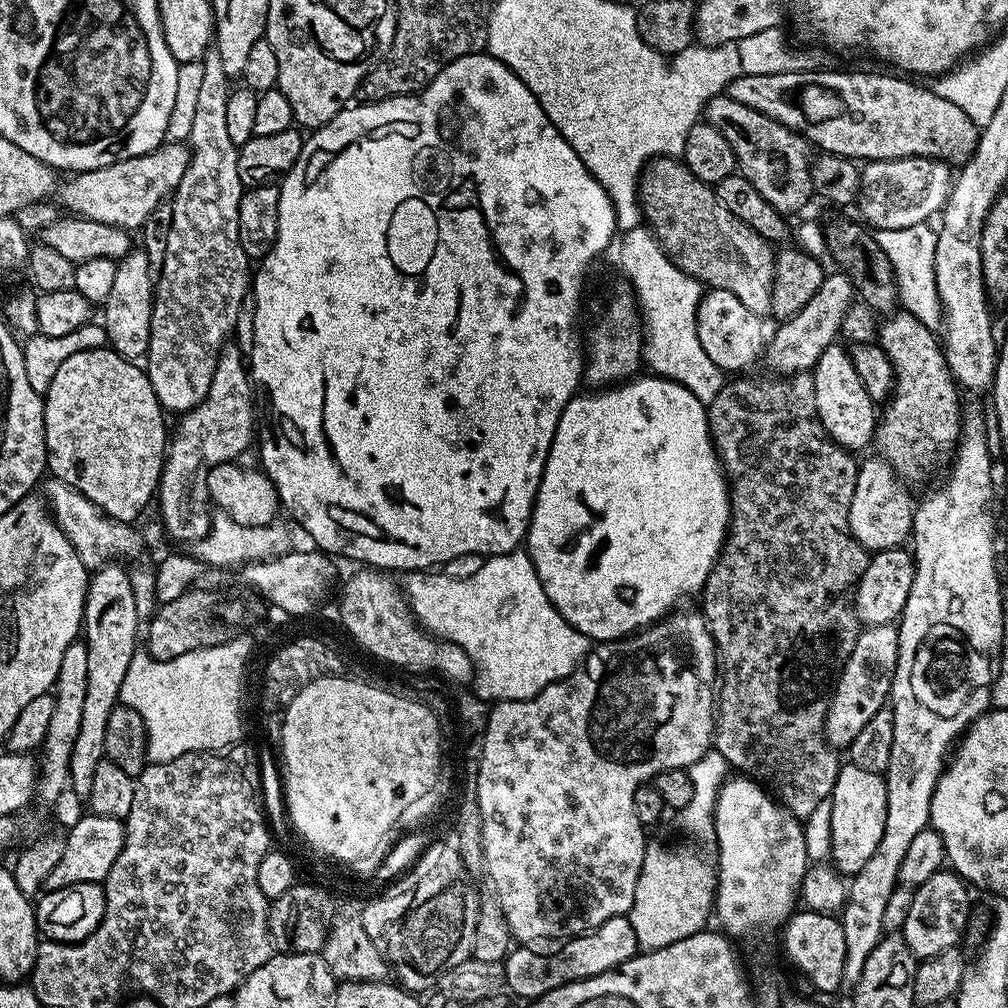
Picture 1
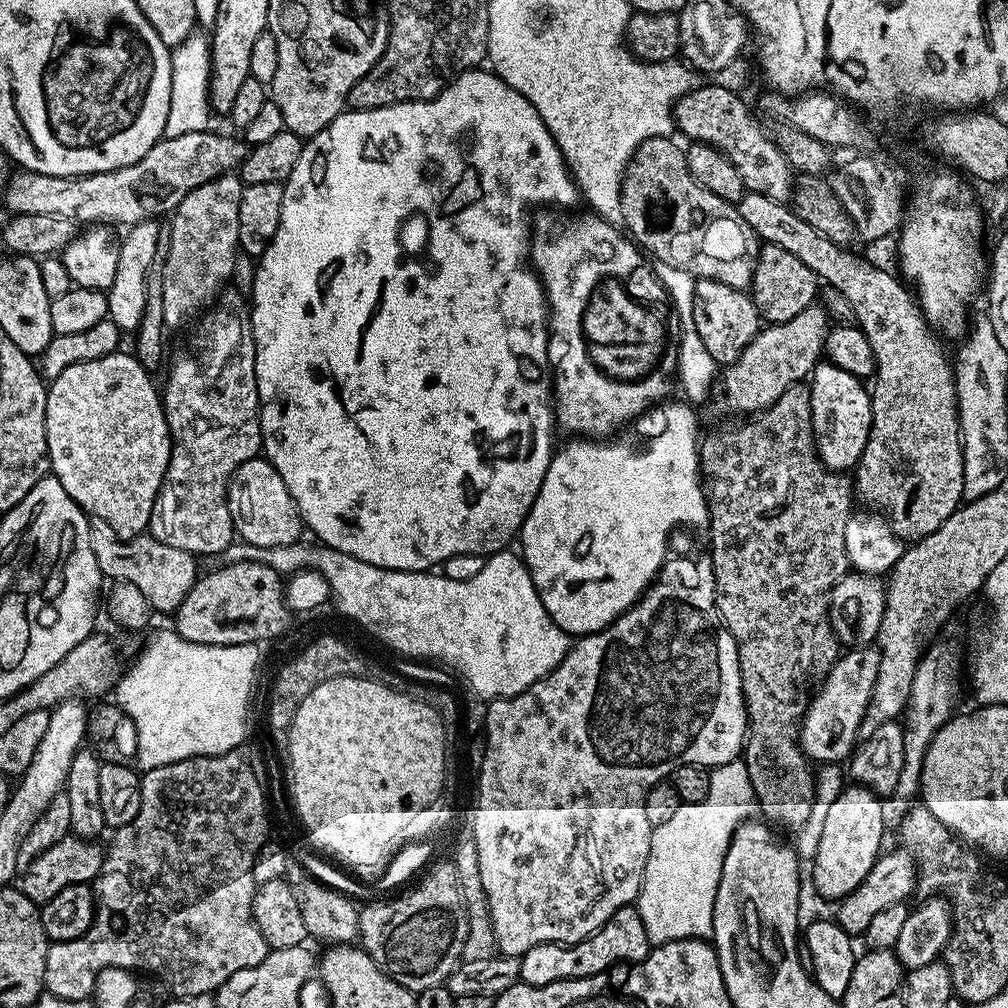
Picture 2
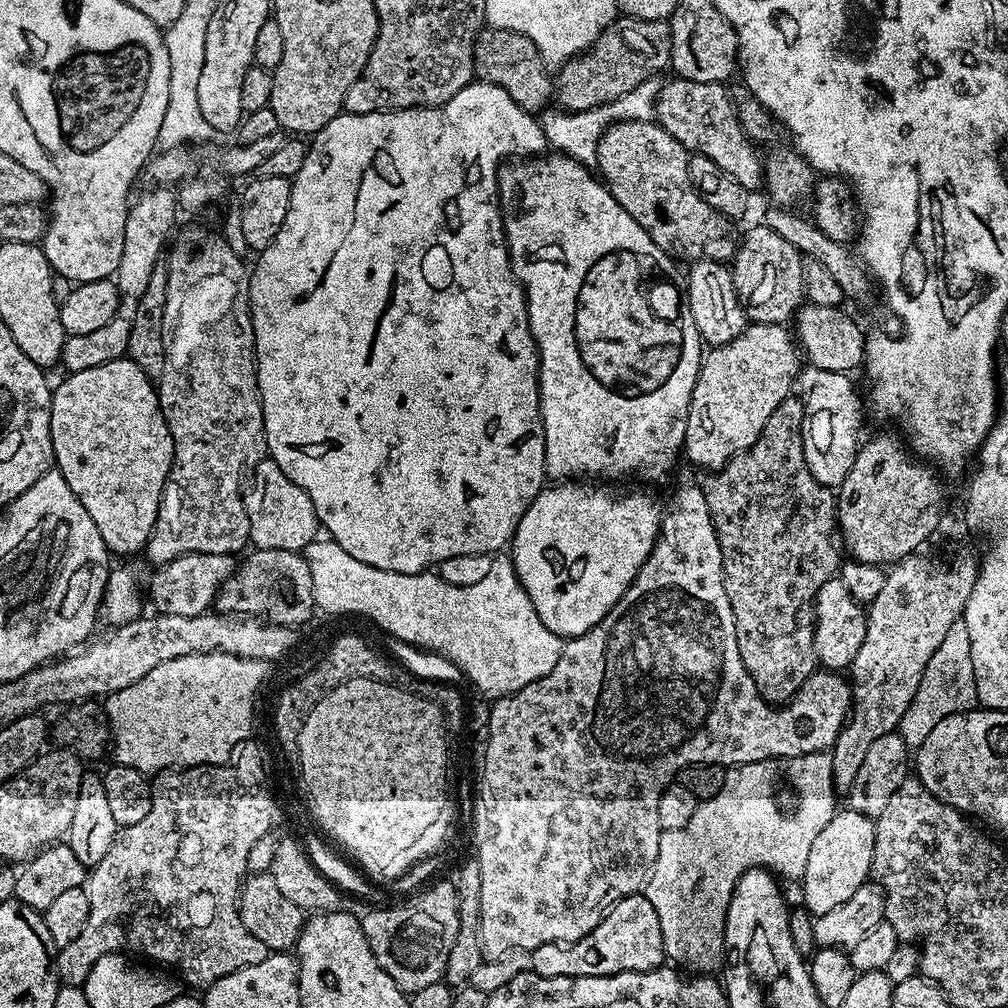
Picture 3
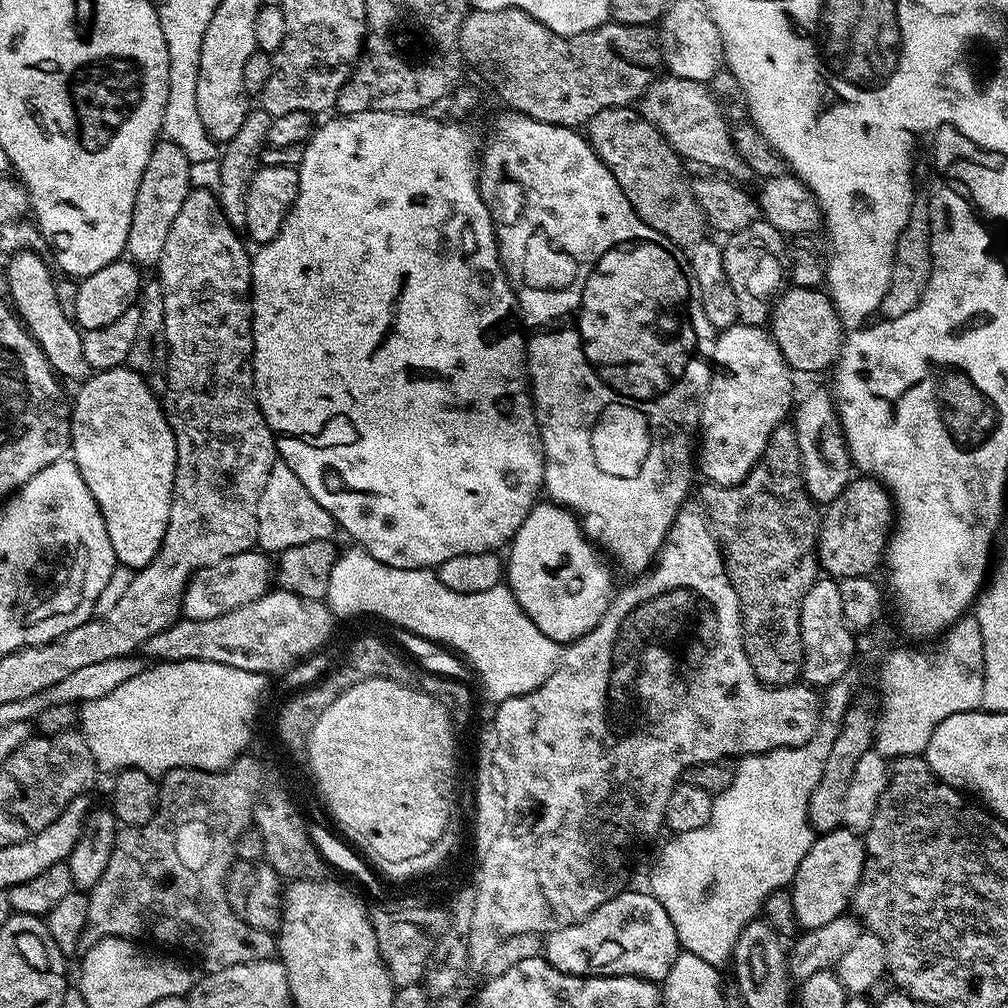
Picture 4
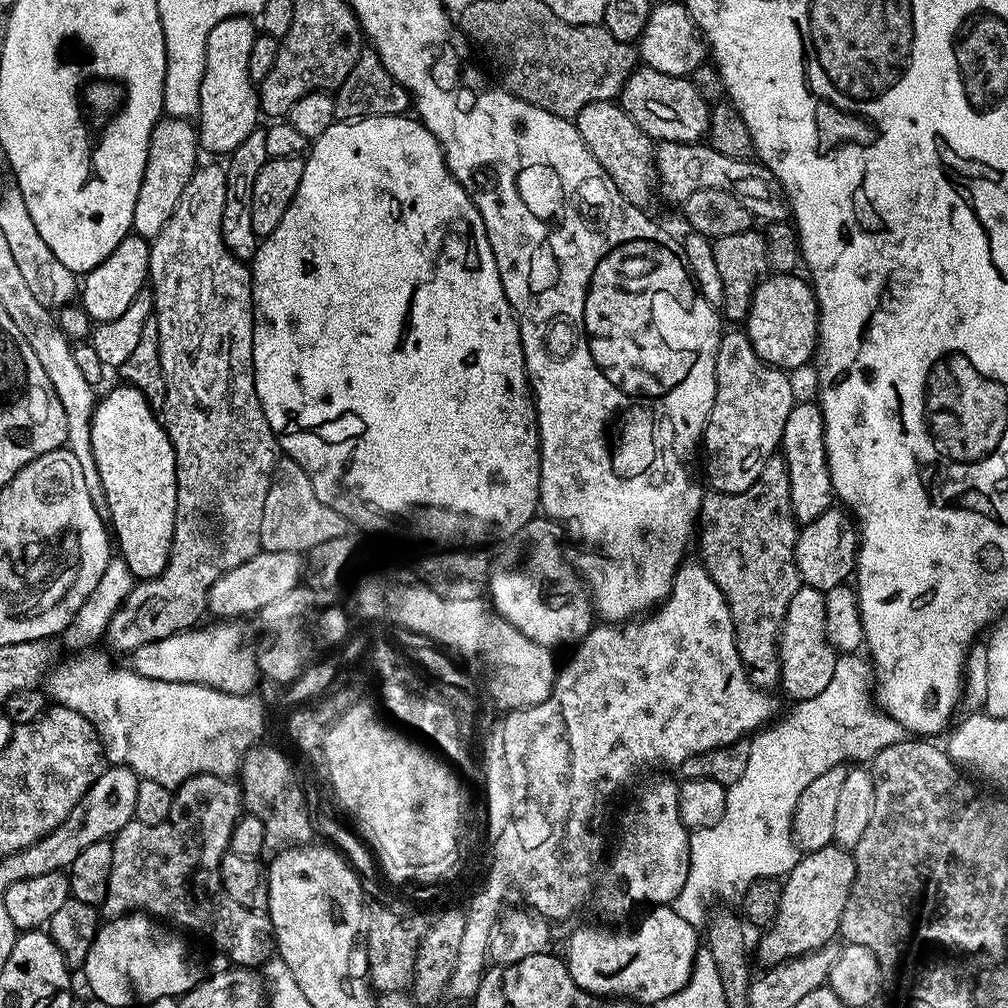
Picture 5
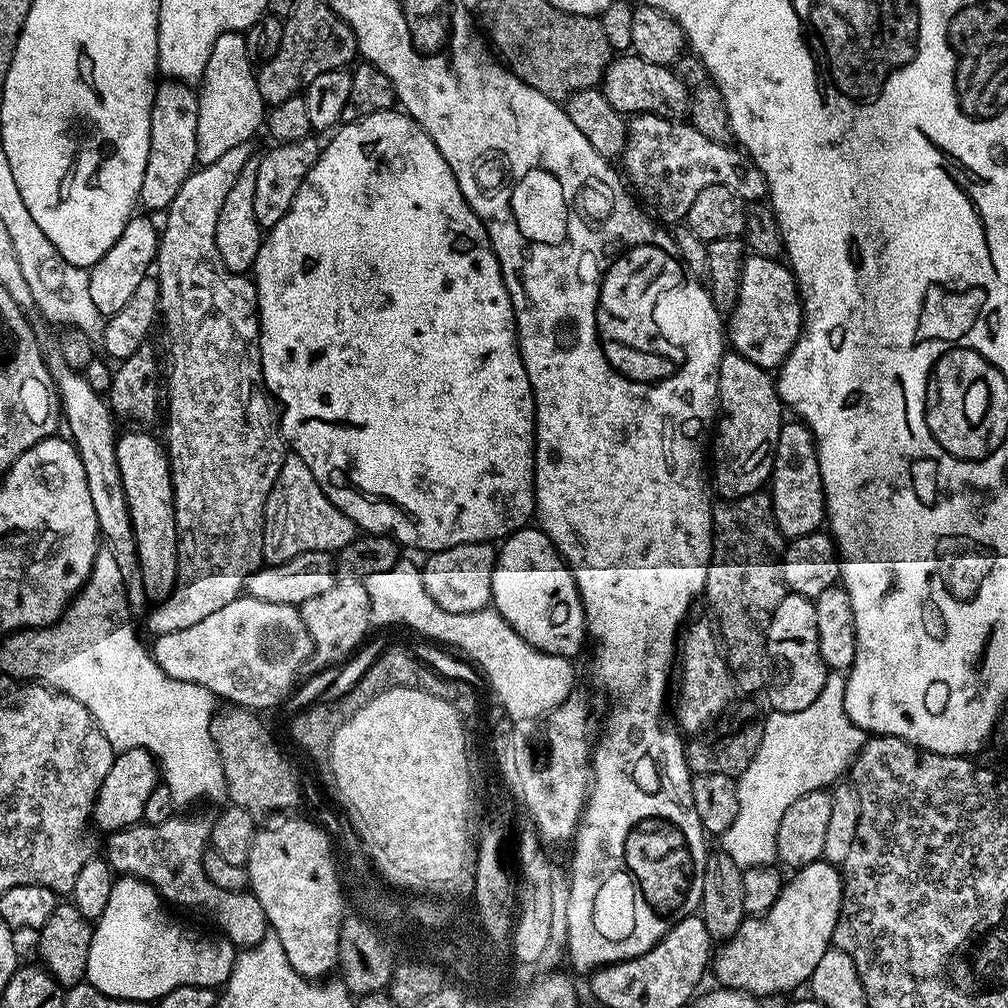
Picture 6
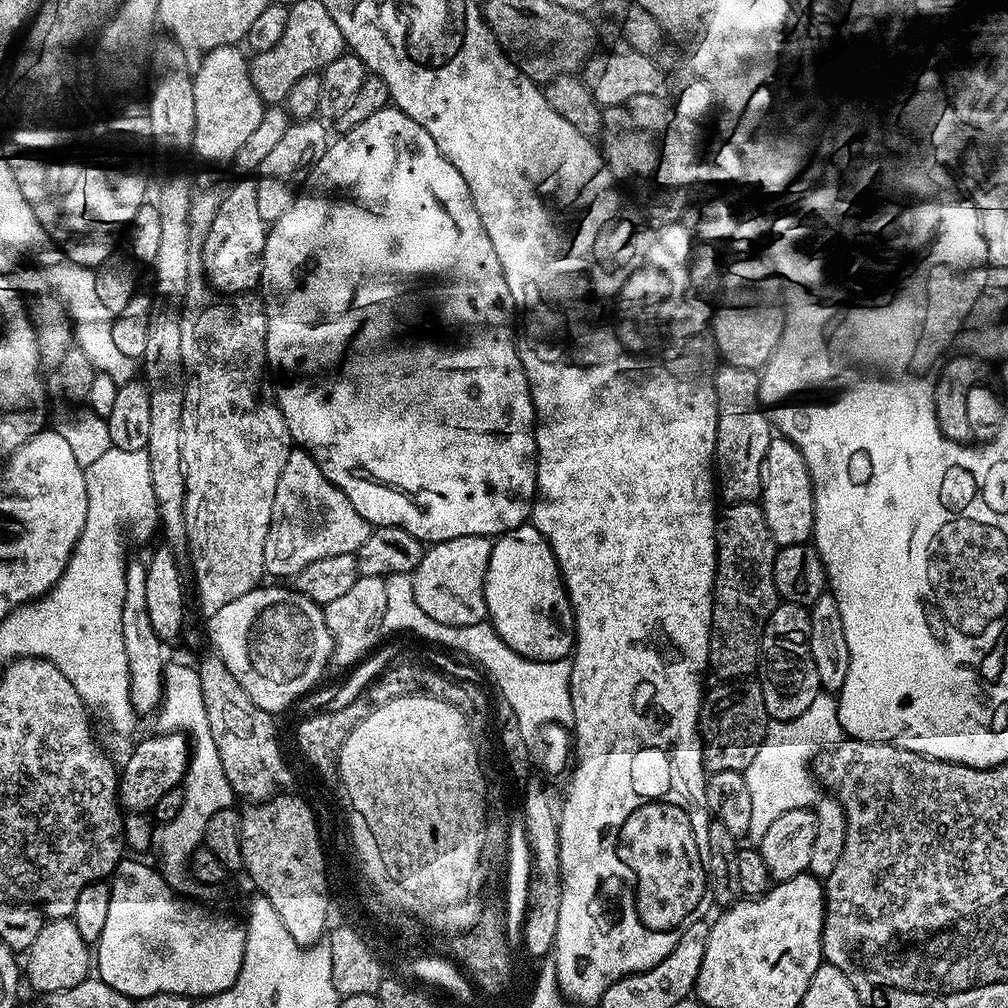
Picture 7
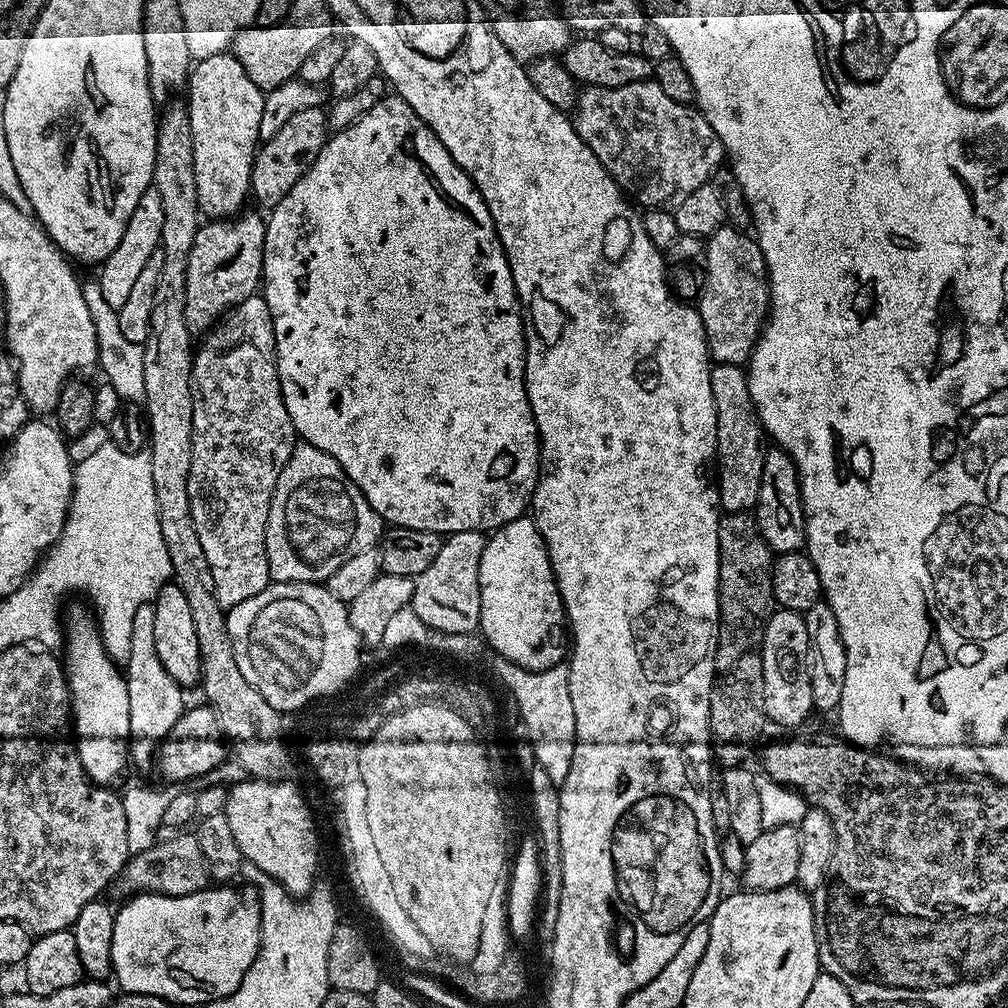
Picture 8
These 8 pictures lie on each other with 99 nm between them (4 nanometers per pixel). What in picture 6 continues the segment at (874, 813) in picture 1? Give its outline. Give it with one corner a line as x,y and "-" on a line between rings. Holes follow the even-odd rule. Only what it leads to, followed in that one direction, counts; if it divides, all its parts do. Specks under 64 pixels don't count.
821,858
815,860
813,864
807,864
805,868
797,868
787,877
786,883
783,885
781,893
778,894
777,901
764,913
760,915
749,915
738,926
738,930
729,938
719,945
718,951
715,953
714,959
711,961
710,968
714,973
716,971
717,985
726,988
737,988
743,992
749,992
755,996
780,996
784,992
792,992
799,984
807,985
811,981
814,974
814,966
818,966
819,960
822,959
822,954
826,954
832,944
832,935
834,934
834,926
838,922
838,914
840,913
840,903
842,902
842,890
844,882
842,872
837,865
829,864
827,860

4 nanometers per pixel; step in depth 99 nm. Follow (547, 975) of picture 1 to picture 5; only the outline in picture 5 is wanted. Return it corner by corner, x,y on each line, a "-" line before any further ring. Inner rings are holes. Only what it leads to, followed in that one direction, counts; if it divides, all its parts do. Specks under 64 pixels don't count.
652,906
640,920
640,925
633,932
607,932
604,928
576,928
568,936
568,945
562,951
562,959
568,966
570,978
582,990
591,996
619,998
629,1002
637,1000
640,1004
654,1006
670,994
678,994
688,984
694,958
701,951
702,936
698,933
697,925
686,922
682,914
678,914
672,906

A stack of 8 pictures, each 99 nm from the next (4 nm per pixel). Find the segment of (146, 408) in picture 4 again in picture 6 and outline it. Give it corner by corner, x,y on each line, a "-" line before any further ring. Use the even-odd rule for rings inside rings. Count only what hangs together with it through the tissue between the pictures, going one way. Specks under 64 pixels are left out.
138,430
142,432
128,432
119,437
116,442
116,458
118,460
118,470
120,471
120,477
122,478
122,486
124,487
124,493
126,494
126,502
128,503
128,509
130,510
130,522
132,523
132,529
134,530
134,542
138,546
138,566
142,570
142,586
146,590
149,601
159,602
168,597
174,590
176,585
176,575
178,574
178,538
180,535
176,532
176,507
174,506
174,497
172,497
172,465
168,459
168,454
163,443
160,444
154,437
148,433
148,430

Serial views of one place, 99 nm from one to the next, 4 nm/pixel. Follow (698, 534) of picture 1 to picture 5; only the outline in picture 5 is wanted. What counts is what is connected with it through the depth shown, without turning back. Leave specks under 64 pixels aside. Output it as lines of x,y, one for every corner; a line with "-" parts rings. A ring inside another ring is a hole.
533,518
522,533
524,560
510,565
501,574
500,584
493,583
490,588
496,611
505,616
519,632
526,634
526,638
549,650
557,650
563,644
579,644
594,626
593,601
588,598
576,600
580,596
578,585
565,586
564,596
568,600
548,600
548,579
558,575
564,568
564,548
560,545
560,532
562,536
562,528
557,521

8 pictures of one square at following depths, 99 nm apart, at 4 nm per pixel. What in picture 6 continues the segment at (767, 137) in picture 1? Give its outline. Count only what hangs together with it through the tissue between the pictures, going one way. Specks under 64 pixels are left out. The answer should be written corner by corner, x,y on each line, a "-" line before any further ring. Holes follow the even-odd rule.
620,54
608,63
604,71
602,91
606,102
621,114
649,112
667,120
683,121
688,115
689,88
673,74
667,64
646,62
635,54

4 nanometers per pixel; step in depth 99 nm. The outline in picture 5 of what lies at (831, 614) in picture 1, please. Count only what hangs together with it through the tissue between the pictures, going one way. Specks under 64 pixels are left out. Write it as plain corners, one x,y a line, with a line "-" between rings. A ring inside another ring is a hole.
777,454
768,459
766,466
762,466
762,474
758,474
758,482
754,482
754,486
750,486
750,490
742,490
738,494
726,494
725,492
717,492
715,490
708,490
704,493
704,501
700,507
700,519
698,521
698,548
700,544
701,556
699,556
699,559
708,571
710,579
718,586
718,590
722,590
722,594
726,598
728,609
732,615
732,625
734,626
736,645
738,646
738,658
742,658
742,666
746,670
748,681
761,690
772,690
772,687
775,689
779,685
780,628
784,625
786,610
790,606
790,598
794,598
794,594
802,586
800,571
794,558
797,531
796,515
793,514
792,507
790,506
790,478
786,474
786,462
783,455

